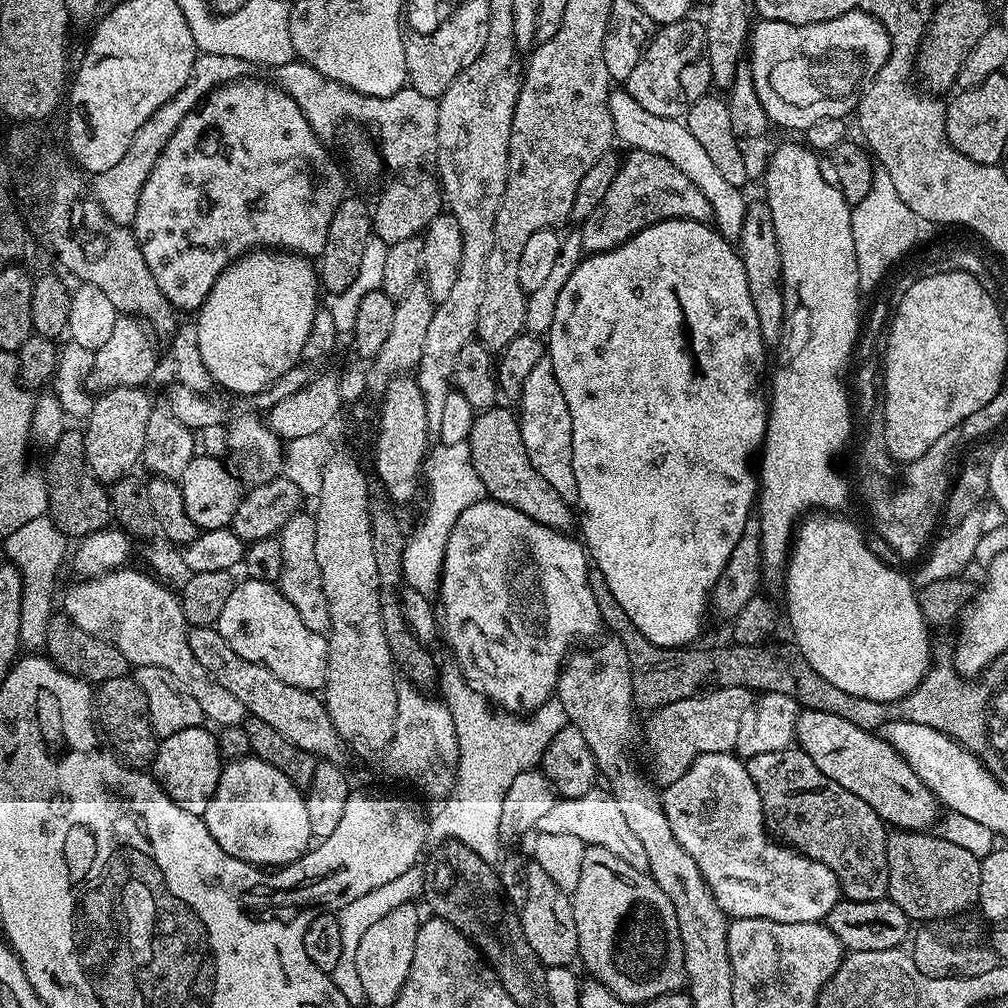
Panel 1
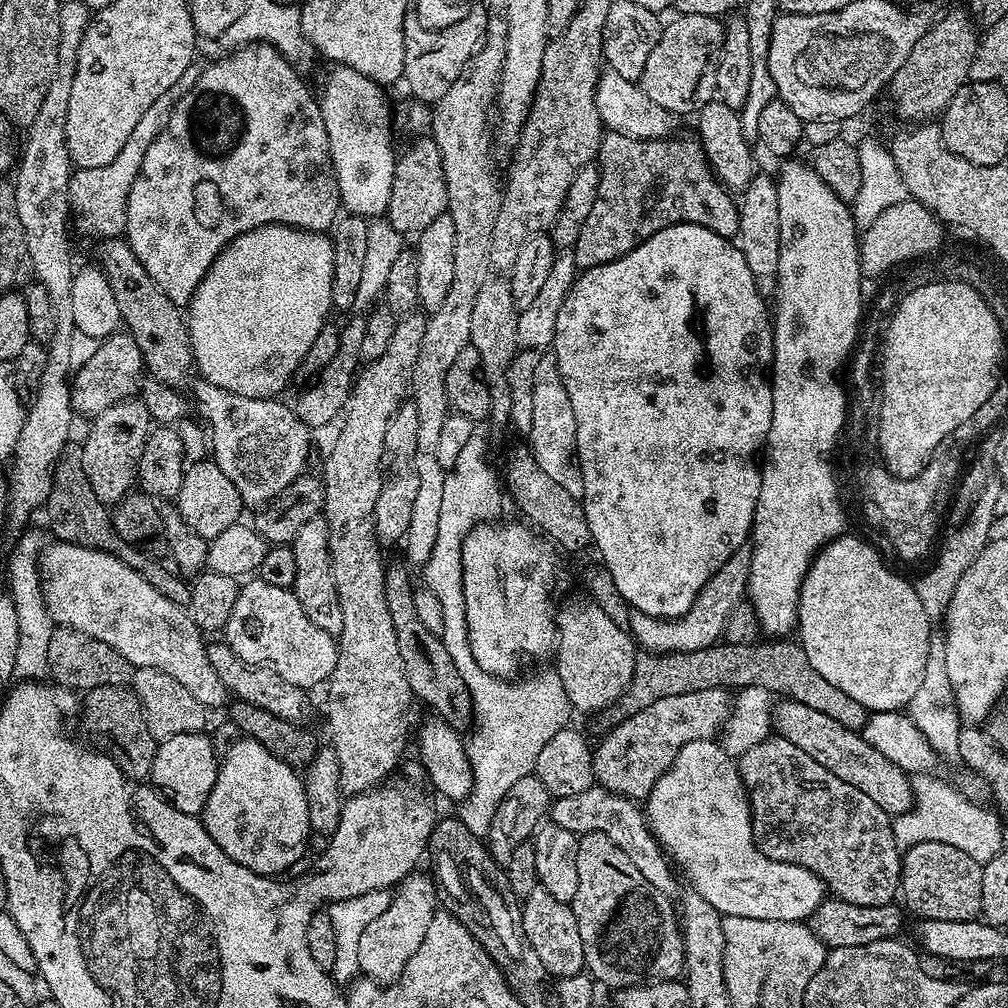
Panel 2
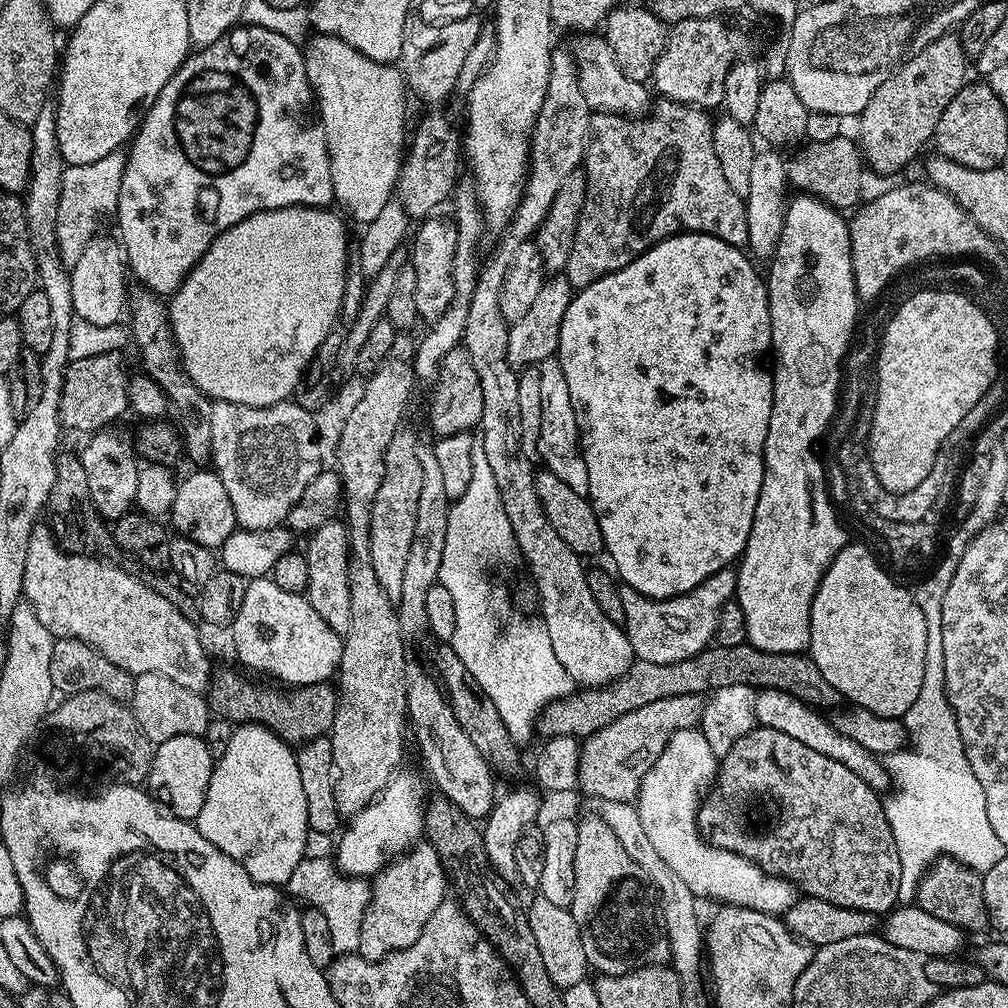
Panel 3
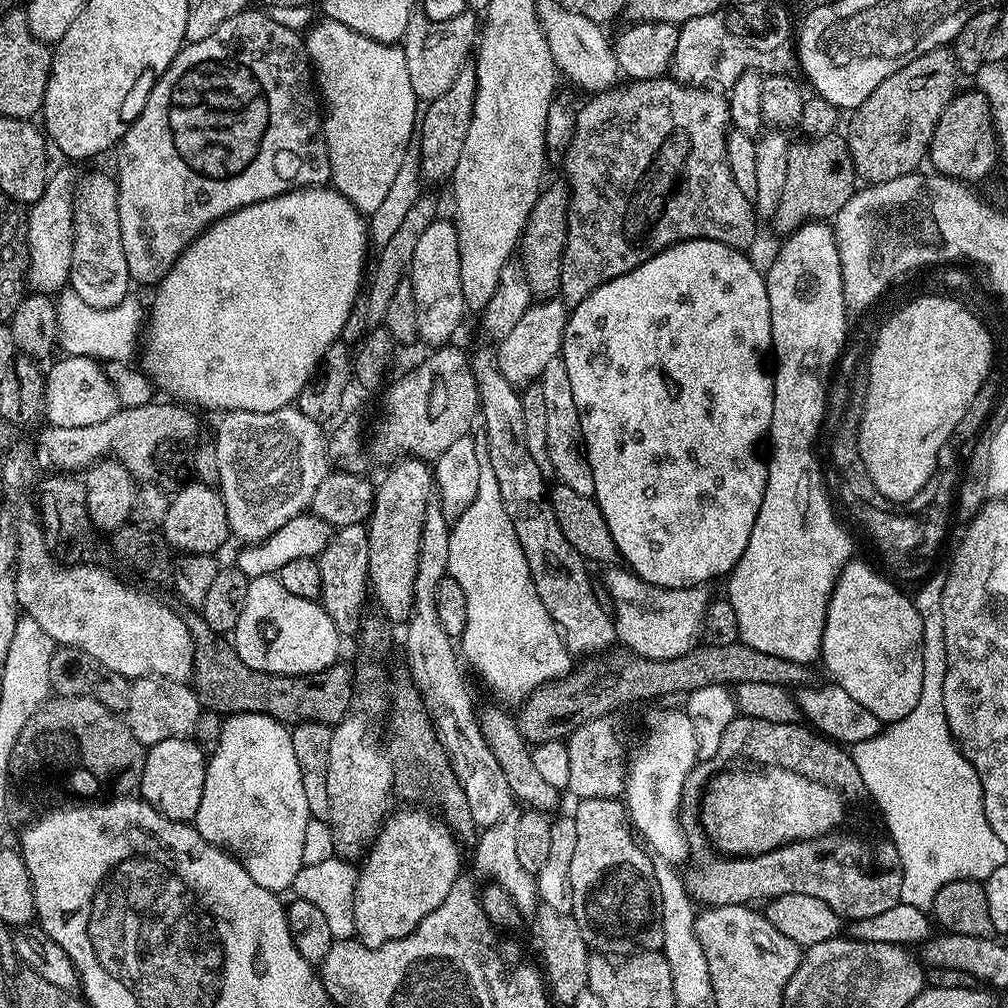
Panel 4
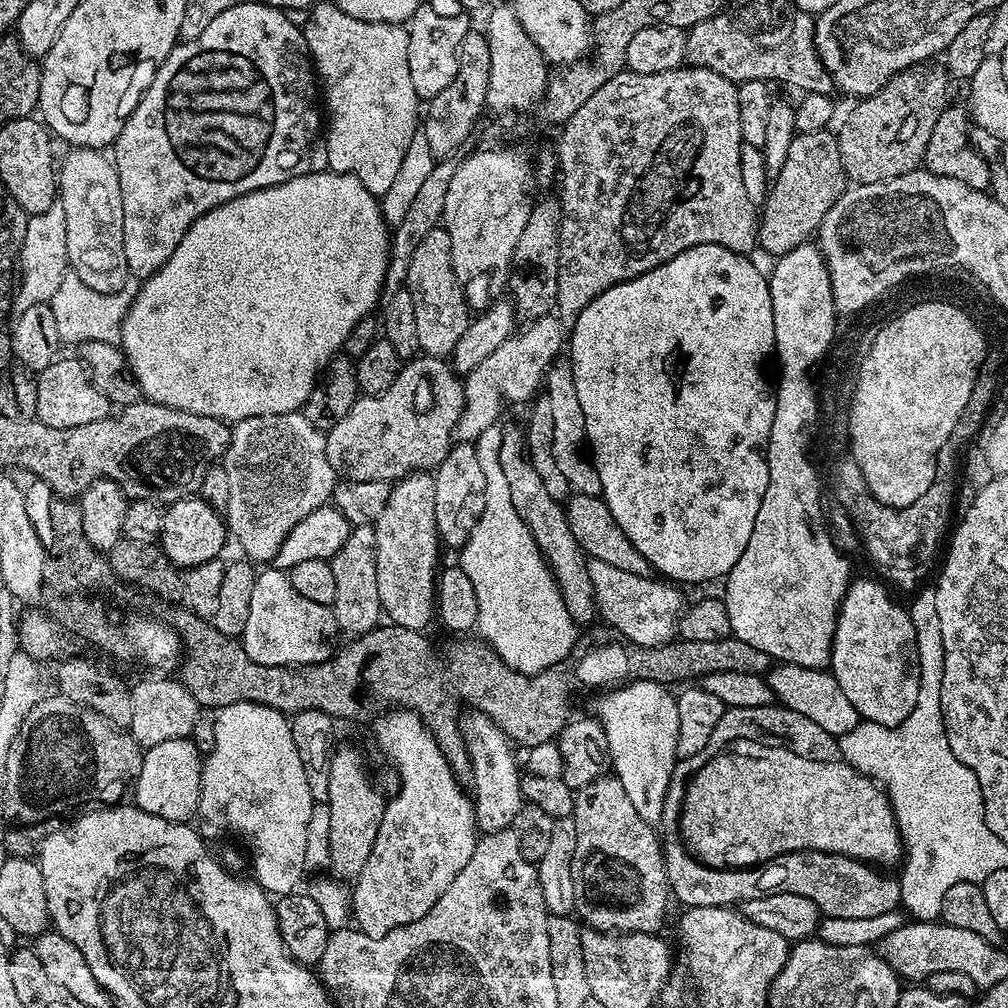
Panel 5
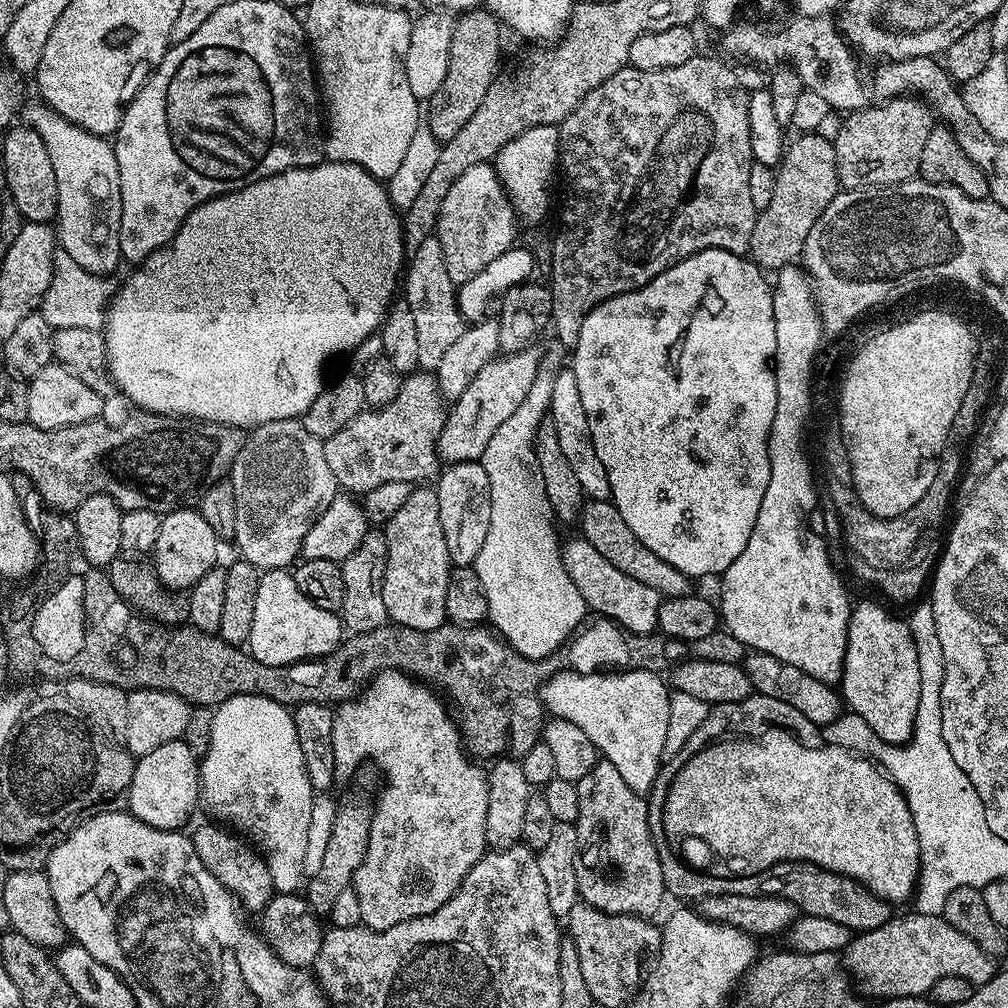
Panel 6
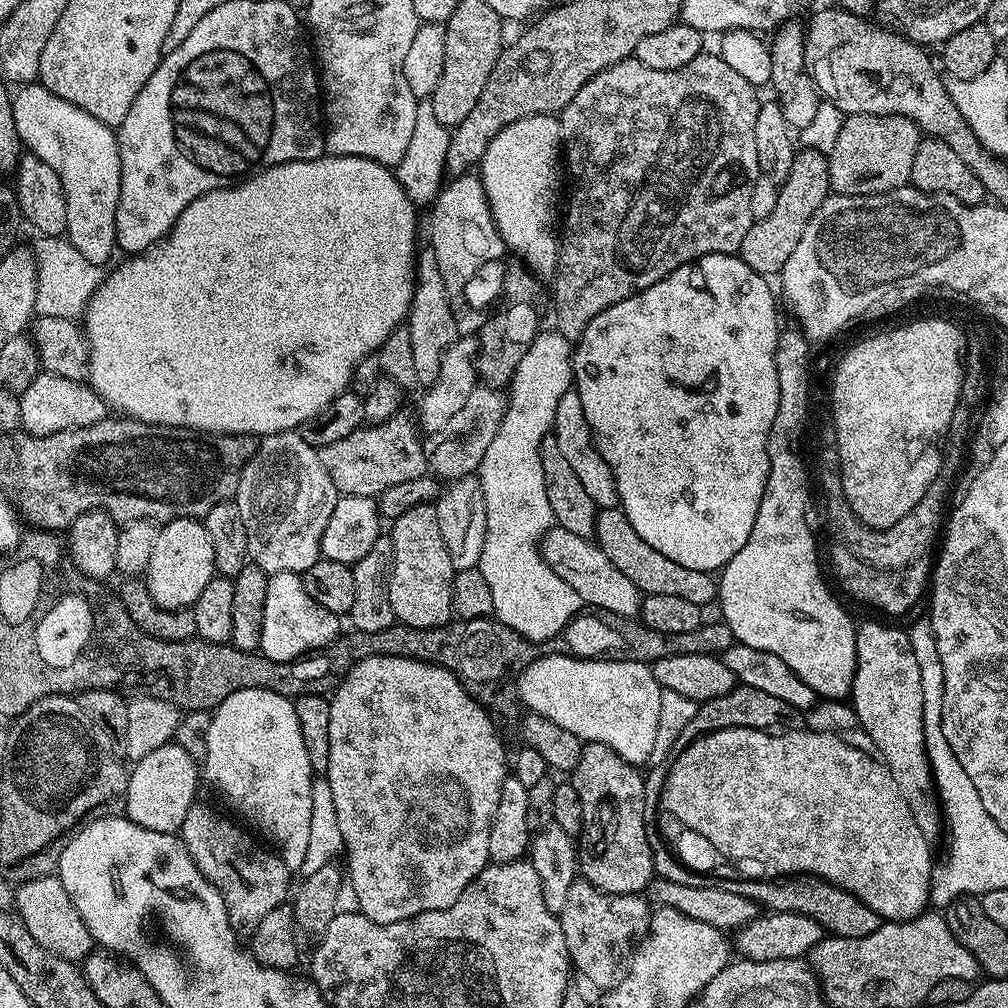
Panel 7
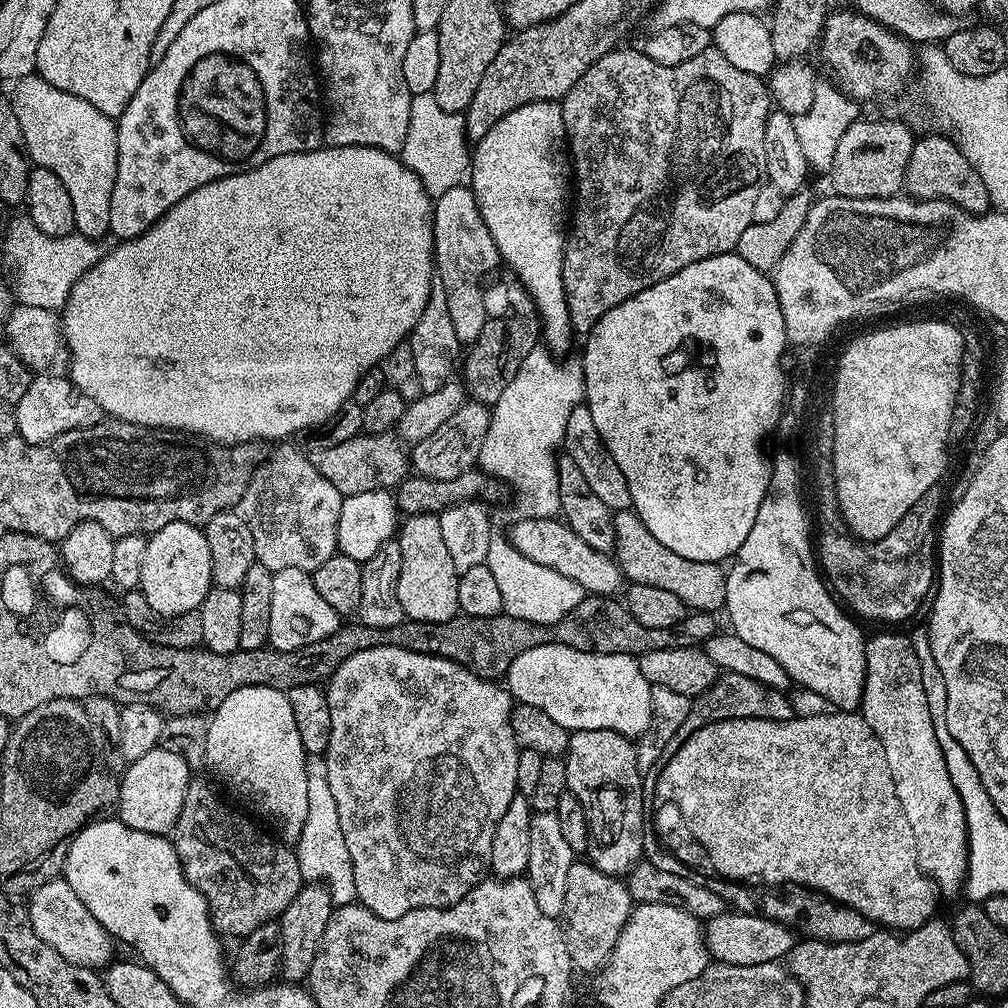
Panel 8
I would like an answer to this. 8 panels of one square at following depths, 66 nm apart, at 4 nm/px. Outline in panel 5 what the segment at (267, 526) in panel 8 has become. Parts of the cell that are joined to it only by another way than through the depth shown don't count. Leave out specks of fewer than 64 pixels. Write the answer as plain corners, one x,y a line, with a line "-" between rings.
303,411
287,412
286,414
266,414
265,416
248,416
245,420
235,421
231,425
232,437
228,443
228,449
224,451
222,457
222,466
226,470
226,474
230,474
230,502
226,509
226,523
228,531
233,541
240,543
240,548
245,557
249,561
268,560
264,562
275,561
278,550
282,546
282,542
290,534
290,530
294,530
294,526
298,526
298,522
302,522
302,518
306,518
306,514
310,514
314,510
325,507
332,499
332,492
335,490
338,477
335,470
330,466
330,458
326,458
326,442
324,441
325,433
321,429
310,426
310,422
306,422

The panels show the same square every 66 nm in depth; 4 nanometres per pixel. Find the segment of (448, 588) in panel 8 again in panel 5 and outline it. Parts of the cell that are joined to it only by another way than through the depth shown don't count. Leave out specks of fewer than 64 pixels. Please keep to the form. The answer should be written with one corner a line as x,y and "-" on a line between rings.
412,472
409,476
404,476
400,480
395,481
391,485
391,492
386,501
386,506
383,507
382,514
378,515
375,522
376,529
376,570
378,572
378,598
380,599
380,607
383,615
389,621
403,628
409,628
415,632
427,629
427,624
434,620
434,609
436,606
436,586
438,583
438,567
436,563
440,560
440,552
442,553
442,541
438,530
436,529
436,515
434,514
434,486
436,478
432,472

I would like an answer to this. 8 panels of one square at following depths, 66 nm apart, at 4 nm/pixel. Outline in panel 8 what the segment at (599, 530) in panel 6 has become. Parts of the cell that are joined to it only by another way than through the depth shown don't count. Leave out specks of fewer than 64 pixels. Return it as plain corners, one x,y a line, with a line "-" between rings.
631,510
615,513
614,538
616,550
614,559
620,565
625,581
646,586
659,586
662,590
670,590
670,594
682,598
682,602
690,610
696,608
700,612
720,612
726,598
726,572
720,564
710,562
690,562
690,558
682,558
682,554
674,554
674,550
662,546
650,530

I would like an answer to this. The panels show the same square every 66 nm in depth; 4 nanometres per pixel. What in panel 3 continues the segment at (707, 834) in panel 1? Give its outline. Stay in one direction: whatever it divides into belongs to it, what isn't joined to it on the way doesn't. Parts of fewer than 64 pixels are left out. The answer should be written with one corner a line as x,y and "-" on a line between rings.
699,727
678,730
668,740
668,745
656,762
650,766
640,786
640,795
634,803
638,818
650,837
654,850
690,886
698,898
720,900
721,905
733,904
739,908
753,908
759,912
768,912
771,916
780,916
794,906
798,898
798,889
789,880
781,876
770,876
752,860
729,848
717,848
715,844
702,839
696,817
702,803
700,791
713,783
718,771
718,758
710,750
706,738

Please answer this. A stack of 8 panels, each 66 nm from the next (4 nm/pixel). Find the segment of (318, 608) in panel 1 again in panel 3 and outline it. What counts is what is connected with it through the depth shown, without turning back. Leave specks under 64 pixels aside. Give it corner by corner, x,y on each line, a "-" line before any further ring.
333,518
321,525
307,537
308,545
302,548
306,571
310,574
306,595
310,606
330,626
341,634
350,630
350,582
348,581
348,528
339,519

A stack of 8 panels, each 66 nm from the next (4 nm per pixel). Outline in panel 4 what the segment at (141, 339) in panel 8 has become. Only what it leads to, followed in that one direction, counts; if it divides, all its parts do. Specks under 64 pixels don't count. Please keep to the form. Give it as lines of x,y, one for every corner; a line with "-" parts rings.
309,186
307,188
294,188
291,192
284,192
280,196
268,198
262,202
254,202
245,208
239,208
230,213
229,216
223,216
221,220
215,220
212,225
204,231
193,244
188,247
183,254
178,258
178,262
174,262
171,268
164,277
160,279
158,287
155,289
156,297
152,300
152,321
147,321
146,324
146,338
148,334
148,341
143,341
142,356
144,352
144,364
142,363
143,371
148,373
149,380
157,389
160,388
164,392
169,392
169,397
179,398
181,401
193,400
200,408
213,408
216,414
223,414
225,412
269,412
270,410
282,410
289,407
295,401
296,397
300,395
301,390
308,384
312,378
312,373
316,371
321,358
326,354
326,350
335,340
340,339
340,331
342,326
346,326
346,318
350,318
350,314
357,307
358,301
362,296
362,285
366,280
366,264
364,268
364,259
368,256
368,244
370,245
370,224
367,219
360,213
355,206
348,201
341,192
336,191
331,186

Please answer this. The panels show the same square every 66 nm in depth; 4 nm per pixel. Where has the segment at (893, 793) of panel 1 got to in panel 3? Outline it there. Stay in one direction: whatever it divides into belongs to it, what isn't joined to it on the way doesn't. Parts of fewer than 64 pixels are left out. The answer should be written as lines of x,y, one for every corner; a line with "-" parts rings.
773,688
759,689
756,694
756,722
761,728
782,730
782,734
790,734
790,738
802,742
802,746
810,746
810,750
818,750
818,754
826,754
826,758
842,762
846,770
854,770
854,774
858,774
858,778
862,778
862,782
866,782
874,791
881,794
889,791
888,770
881,757
866,750
866,746
858,746
854,738
838,734
831,719
821,709
794,698
794,694

